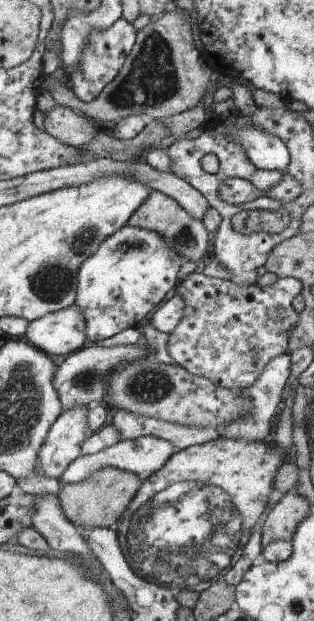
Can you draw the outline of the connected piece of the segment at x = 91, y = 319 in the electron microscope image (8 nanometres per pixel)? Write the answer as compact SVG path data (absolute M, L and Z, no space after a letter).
M126 225L113 236L106 239L99 249L81 265L78 271L77 300L74 305L82 309L86 321L86 335L89 343L95 344L100 339L107 339L126 328L142 328L152 313L175 292L179 273L184 265L184 257L178 255L160 234L154 231Z

